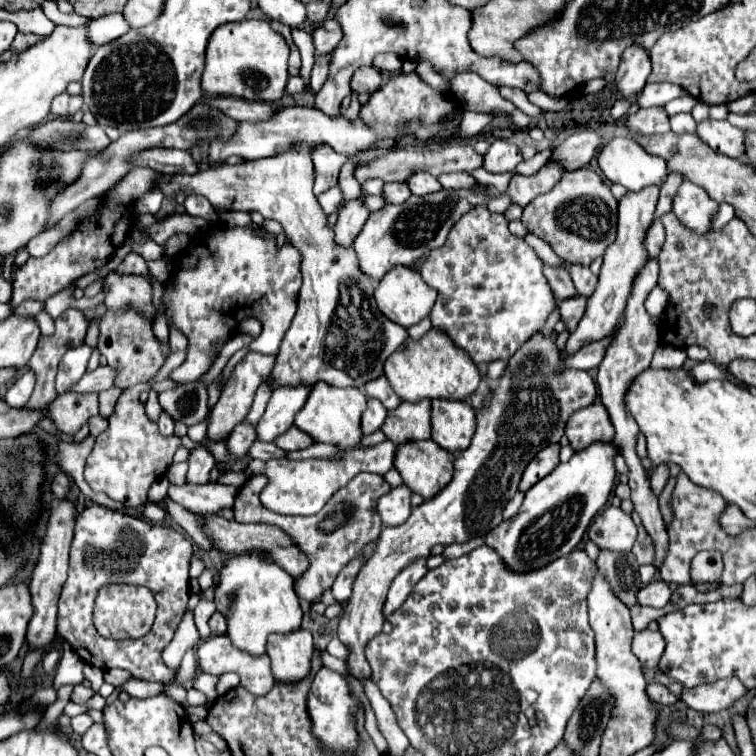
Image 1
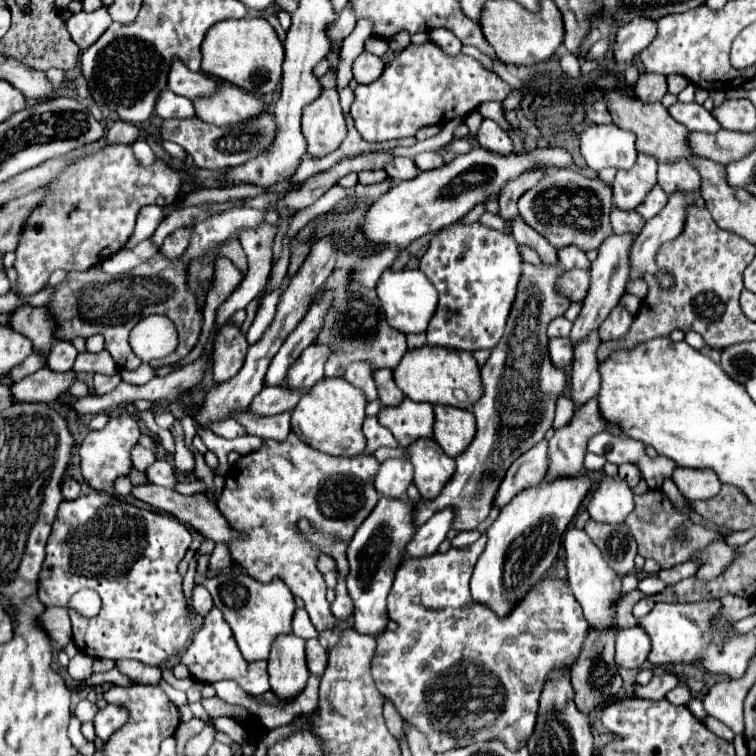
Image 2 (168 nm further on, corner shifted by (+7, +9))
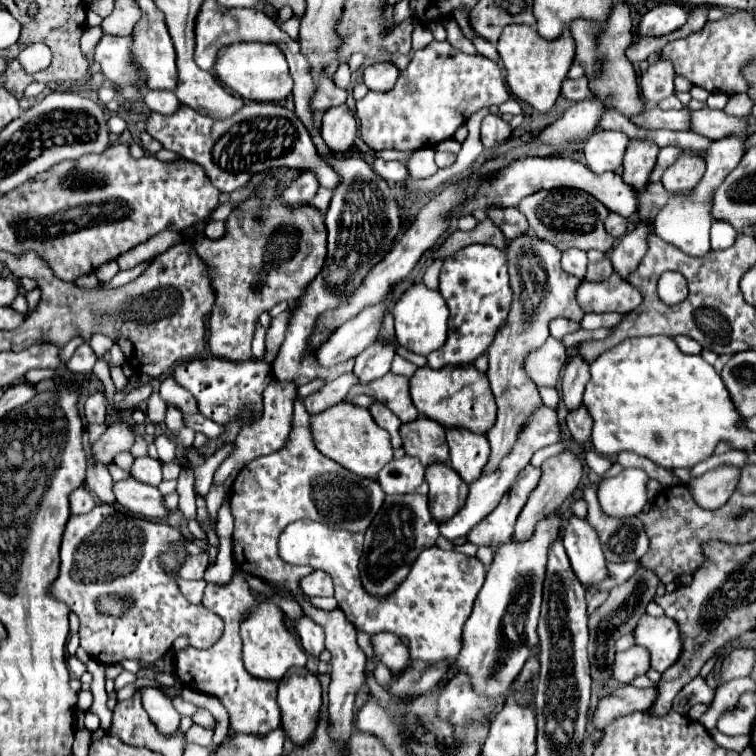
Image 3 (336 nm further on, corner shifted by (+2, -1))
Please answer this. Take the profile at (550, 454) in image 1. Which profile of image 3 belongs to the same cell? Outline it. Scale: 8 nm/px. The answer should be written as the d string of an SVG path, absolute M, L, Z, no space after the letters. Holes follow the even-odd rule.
M526 465L516 477L516 483L508 489L508 495L504 495L498 507L486 519L482 519L466 535L466 539L478 547L486 545L492 549L506 543L512 537L512 527L516 523L516 515L520 513L520 507L524 507L528 495L536 489L540 475L542 471L538 467Z

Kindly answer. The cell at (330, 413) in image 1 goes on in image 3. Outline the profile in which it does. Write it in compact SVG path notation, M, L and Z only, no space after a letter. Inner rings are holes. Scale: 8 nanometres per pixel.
M350 401L336 403L336 407L330 407L320 415L312 415L312 433L316 439L316 447L322 455L340 463L348 471L368 477L372 481L376 481L380 469L388 461L392 461L394 449L390 445L388 431L376 425L376 421L368 415L368 409L356 407Z

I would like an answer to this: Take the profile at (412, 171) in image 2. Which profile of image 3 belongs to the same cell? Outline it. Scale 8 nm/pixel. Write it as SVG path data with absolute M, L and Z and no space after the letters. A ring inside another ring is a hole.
M374 159L372 163L374 171L386 179L386 181L396 181L396 183L402 183L408 179L408 169L404 163L400 161L384 161L384 159Z

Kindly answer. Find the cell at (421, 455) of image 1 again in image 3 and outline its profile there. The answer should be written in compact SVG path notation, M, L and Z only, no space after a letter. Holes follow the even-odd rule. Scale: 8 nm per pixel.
M438 463L426 469L426 481L430 485L430 511L438 523L454 517L466 503L468 485L448 465Z

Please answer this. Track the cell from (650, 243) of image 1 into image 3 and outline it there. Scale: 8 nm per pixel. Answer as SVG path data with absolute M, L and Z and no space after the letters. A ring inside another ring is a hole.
M610 213L604 221L604 227L606 231L612 235L612 237L622 237L626 233L626 219L622 215L616 215L616 213Z

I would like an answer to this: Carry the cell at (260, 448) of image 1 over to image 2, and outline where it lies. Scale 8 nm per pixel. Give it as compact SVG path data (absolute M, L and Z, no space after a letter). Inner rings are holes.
M229 419L229 421L221 421L221 423L215 423L211 425L211 431L225 437L225 439L235 439L235 437L243 437L247 435L245 427L241 423L237 423L235 419Z

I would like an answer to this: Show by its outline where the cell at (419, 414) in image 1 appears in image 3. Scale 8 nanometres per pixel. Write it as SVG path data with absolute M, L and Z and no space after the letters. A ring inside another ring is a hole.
M420 417L416 421L404 423L400 427L404 451L412 457L418 457L424 467L432 463L446 463L448 461L448 445L444 427L440 423Z

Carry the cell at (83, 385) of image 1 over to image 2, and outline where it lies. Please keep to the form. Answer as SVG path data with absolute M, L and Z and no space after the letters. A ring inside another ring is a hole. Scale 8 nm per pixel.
M49 367L35 371L33 375L25 377L23 381L11 385L13 397L23 403L53 403L57 395L65 393L77 381L77 373L65 371L57 373Z

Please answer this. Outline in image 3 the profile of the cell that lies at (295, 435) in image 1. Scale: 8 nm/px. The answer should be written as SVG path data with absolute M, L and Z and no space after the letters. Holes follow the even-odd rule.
M216 357L192 359L180 363L176 365L172 377L180 387L184 387L196 399L198 411L220 425L228 423L228 419L236 419L236 411L240 411L244 403L262 403L262 391L274 379L270 363L262 363L254 359L236 363L236 361L226 361Z

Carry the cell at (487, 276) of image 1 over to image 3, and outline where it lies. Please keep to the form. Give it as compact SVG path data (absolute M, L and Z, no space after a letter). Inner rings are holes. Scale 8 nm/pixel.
M468 245L448 257L440 273L440 293L450 309L448 339L444 347L428 355L428 367L468 365L490 347L500 323L508 317L512 291L508 287L508 269L504 251L494 245Z

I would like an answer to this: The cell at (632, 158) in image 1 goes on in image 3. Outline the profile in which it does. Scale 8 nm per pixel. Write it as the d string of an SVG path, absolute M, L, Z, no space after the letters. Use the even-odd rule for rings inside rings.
M596 131L584 145L584 157L594 173L616 171L628 145L628 135L620 131Z

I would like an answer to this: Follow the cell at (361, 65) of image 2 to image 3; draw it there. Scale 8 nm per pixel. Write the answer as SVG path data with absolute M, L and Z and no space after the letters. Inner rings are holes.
M382 61L382 63L374 63L370 67L366 67L364 71L364 83L368 85L368 89L372 91L390 91L398 79L398 69L396 65Z

